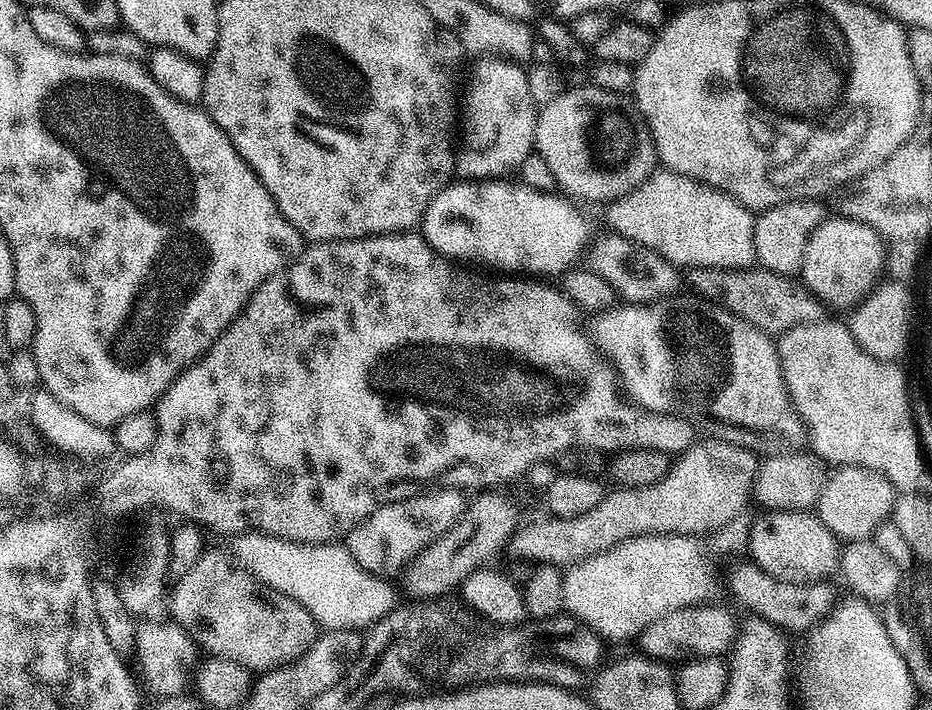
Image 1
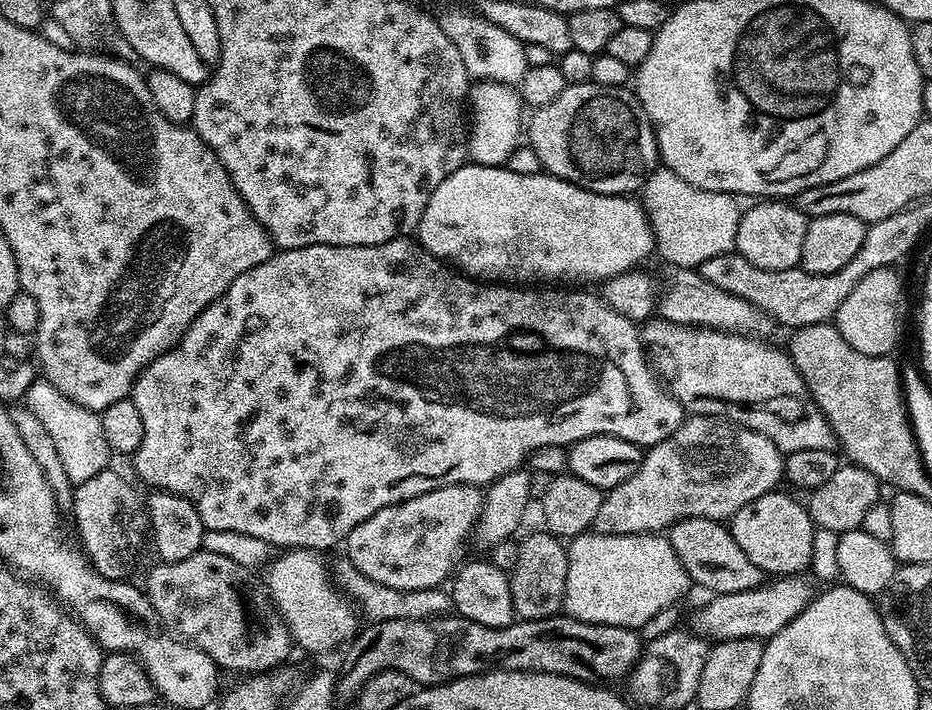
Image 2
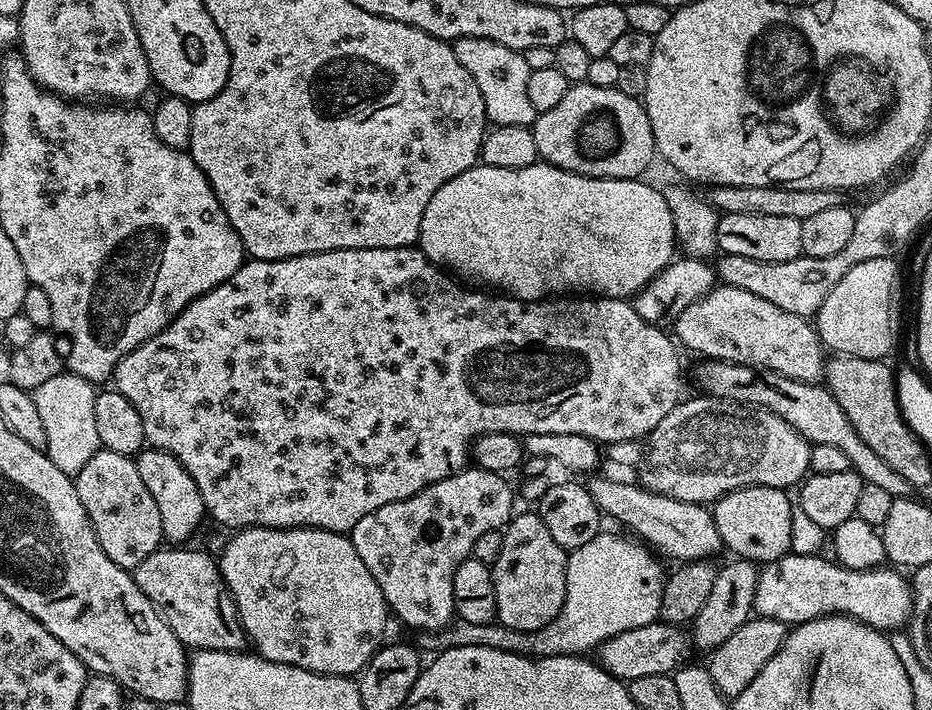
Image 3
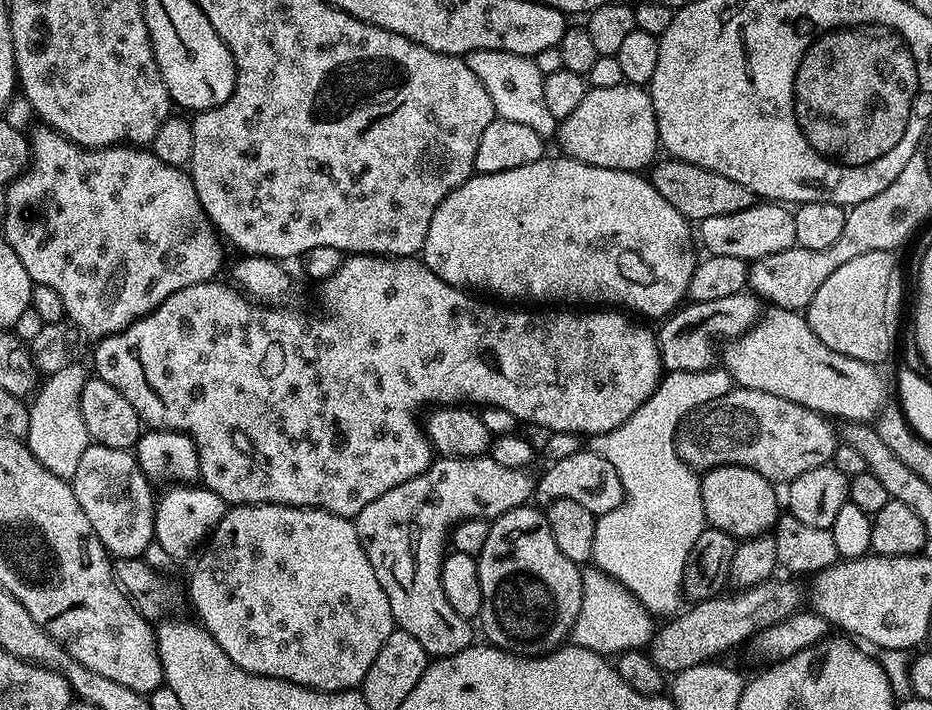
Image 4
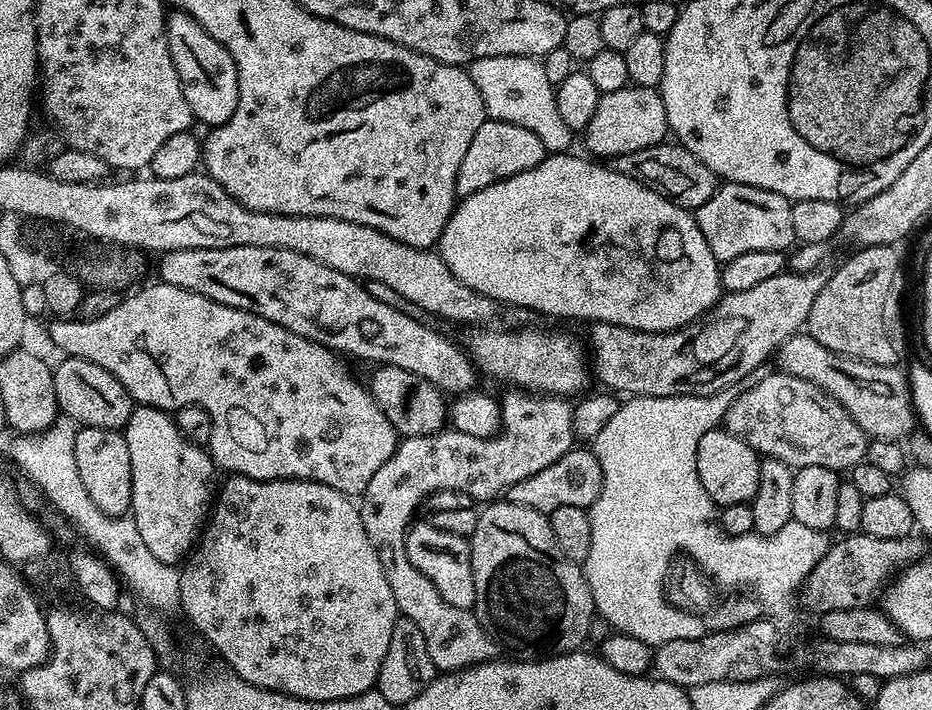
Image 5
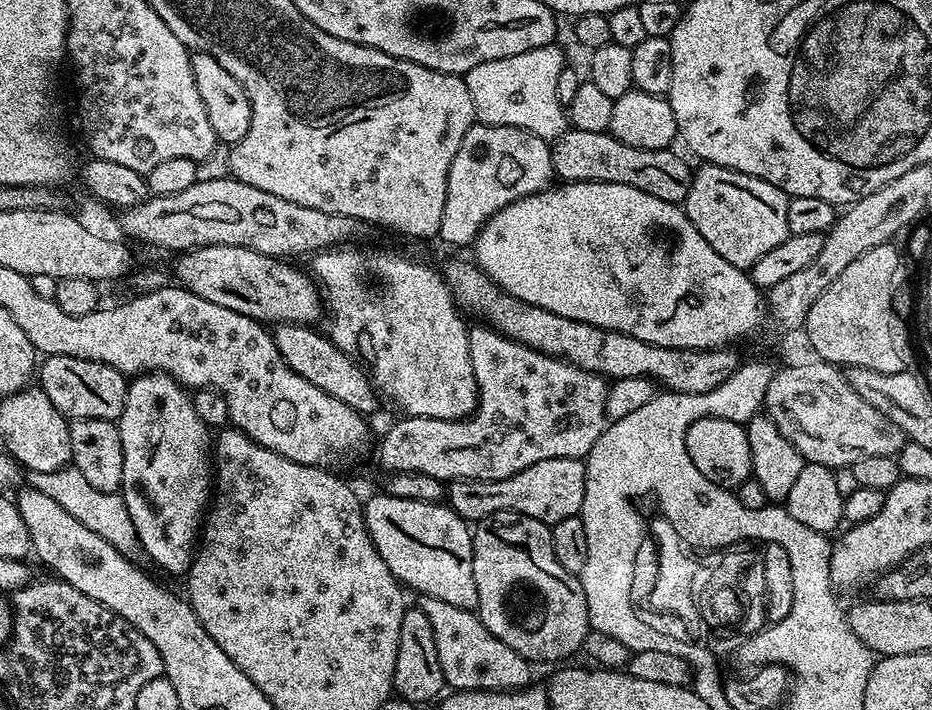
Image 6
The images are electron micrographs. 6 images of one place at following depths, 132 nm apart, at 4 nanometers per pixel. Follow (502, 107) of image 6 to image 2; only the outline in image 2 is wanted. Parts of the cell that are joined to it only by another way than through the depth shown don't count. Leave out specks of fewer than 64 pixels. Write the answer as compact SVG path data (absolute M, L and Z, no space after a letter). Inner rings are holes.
M452 8L438 16L442 34L446 34L446 38L454 42L458 54L462 54L462 66L466 66L473 81L493 80L499 84L519 86L522 74L526 74L530 63L525 45L514 38L514 34L506 34L506 30L500 26L494 26L486 17L472 12L467 12L464 8Z

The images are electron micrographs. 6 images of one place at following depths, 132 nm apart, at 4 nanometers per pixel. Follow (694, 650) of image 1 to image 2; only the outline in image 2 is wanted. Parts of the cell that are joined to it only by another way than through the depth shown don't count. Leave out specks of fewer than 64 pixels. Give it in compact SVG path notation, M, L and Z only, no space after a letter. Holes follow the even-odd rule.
M803 575L777 576L771 582L759 584L756 588L742 590L738 594L716 594L692 616L691 631L703 636L709 642L754 638L767 641L769 636L778 634L812 601L814 589Z

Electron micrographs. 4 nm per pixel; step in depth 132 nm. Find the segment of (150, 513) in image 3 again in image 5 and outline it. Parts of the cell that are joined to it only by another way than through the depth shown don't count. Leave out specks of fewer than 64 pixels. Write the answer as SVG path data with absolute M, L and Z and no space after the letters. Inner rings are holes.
M81 427L74 438L74 462L78 462L78 474L82 474L86 494L90 494L94 506L98 506L105 517L127 517L132 506L132 471L130 449L126 447L123 431Z

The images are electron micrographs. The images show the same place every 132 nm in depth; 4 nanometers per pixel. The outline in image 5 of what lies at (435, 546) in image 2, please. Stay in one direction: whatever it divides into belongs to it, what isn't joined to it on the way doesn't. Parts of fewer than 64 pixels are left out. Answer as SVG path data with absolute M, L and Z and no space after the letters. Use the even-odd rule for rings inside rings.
M508 390L505 396L499 397L499 401L500 430L490 438L474 438L474 434L462 434L455 430L435 432L429 436L403 437L397 443L392 457L378 469L374 478L370 478L358 504L362 526L366 526L366 538L370 538L374 550L380 552L380 561L386 570L386 582L390 582L390 590L394 590L397 613L410 618L410 622L422 630L422 638L426 638L426 650L430 650L430 662L434 662L440 674L485 664L497 655L498 644L482 627L475 611L450 606L450 602L446 602L446 598L434 590L434 582L430 582L430 578L426 578L426 574L422 574L422 570L410 562L404 540L414 523L412 515L415 512L417 515L427 496L442 490L458 490L462 494L470 494L478 502L495 501L518 482L530 478L530 474L538 474L538 470L546 470L546 466L558 462L558 458L562 458L562 454L574 446L572 404L565 397L533 394L527 390Z

